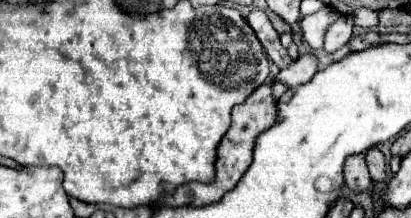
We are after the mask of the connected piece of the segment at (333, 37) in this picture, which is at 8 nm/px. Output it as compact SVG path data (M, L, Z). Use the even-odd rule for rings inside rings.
M340 16L326 32L326 40L324 40L324 50L326 52L336 52L338 48L342 48L354 30L354 22L352 16Z

